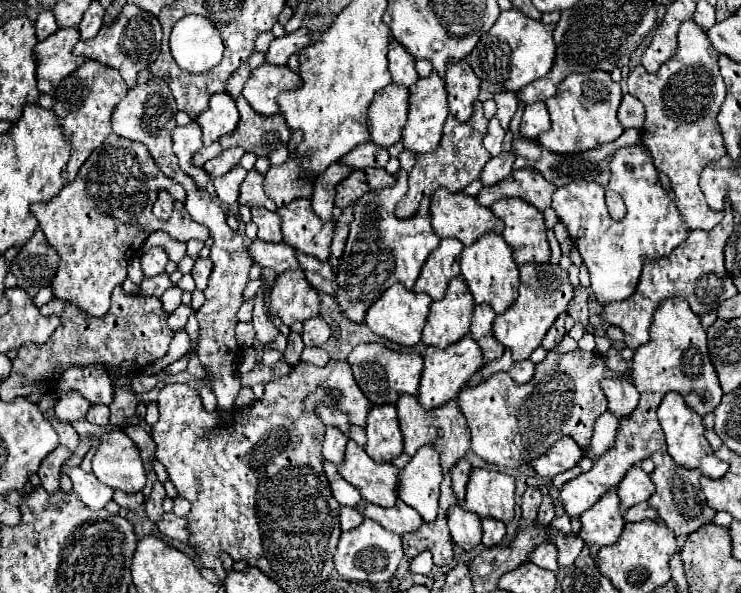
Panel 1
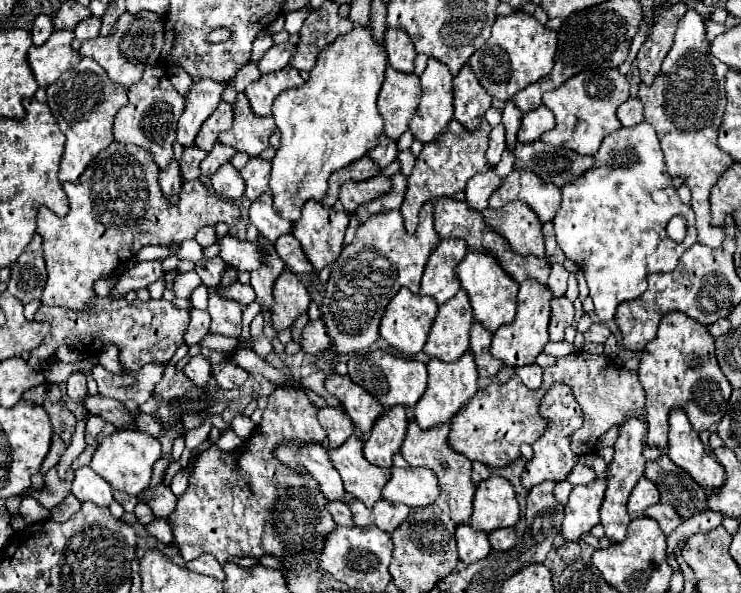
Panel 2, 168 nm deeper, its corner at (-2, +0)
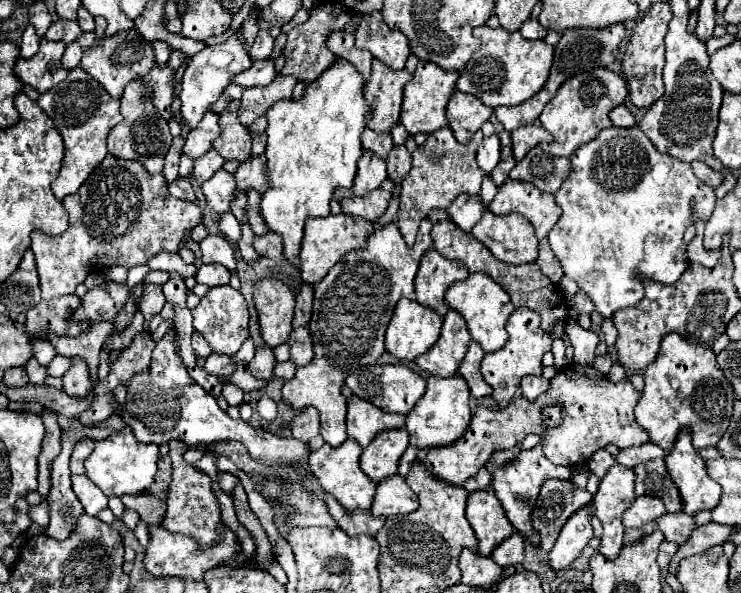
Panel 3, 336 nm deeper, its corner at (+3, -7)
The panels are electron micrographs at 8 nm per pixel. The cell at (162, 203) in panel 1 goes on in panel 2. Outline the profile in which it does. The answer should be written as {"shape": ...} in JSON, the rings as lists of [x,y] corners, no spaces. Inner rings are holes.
{"shape":[[[175,160],[167,170],[159,172],[159,186],[165,200],[169,200],[171,204],[177,204],[179,192],[181,192],[181,178],[179,178],[179,166]]]}

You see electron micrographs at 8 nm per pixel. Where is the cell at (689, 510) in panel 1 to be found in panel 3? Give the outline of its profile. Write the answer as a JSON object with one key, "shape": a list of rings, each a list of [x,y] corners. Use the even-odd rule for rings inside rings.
{"shape":[[[654,459],[642,465],[634,467],[636,473],[636,495],[650,495],[658,497],[666,503],[668,513],[680,511],[680,493],[676,491],[676,485],[672,483],[664,459]]]}

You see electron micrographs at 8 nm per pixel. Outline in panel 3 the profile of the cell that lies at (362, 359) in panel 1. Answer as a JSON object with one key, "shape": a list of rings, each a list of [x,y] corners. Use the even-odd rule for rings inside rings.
{"shape":[[[370,365],[364,367],[352,375],[348,375],[346,385],[352,389],[352,393],[360,399],[370,401],[372,405],[380,407],[382,411],[388,413],[410,413],[412,407],[416,405],[416,401],[424,395],[426,391],[426,381],[414,373],[412,369],[404,367],[404,365]]]}

